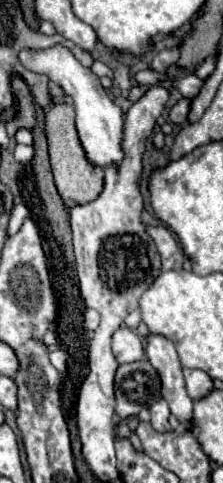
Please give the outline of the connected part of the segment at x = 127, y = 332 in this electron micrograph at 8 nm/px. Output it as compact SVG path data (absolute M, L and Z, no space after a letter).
M120 325L118 331L112 335L112 353L118 363L140 361L144 357L140 335L134 329Z

